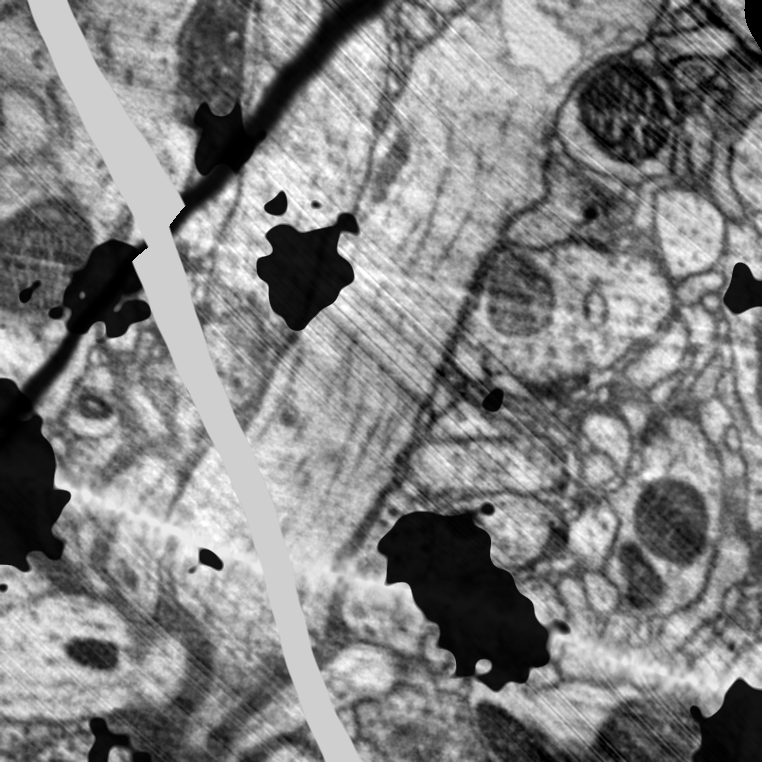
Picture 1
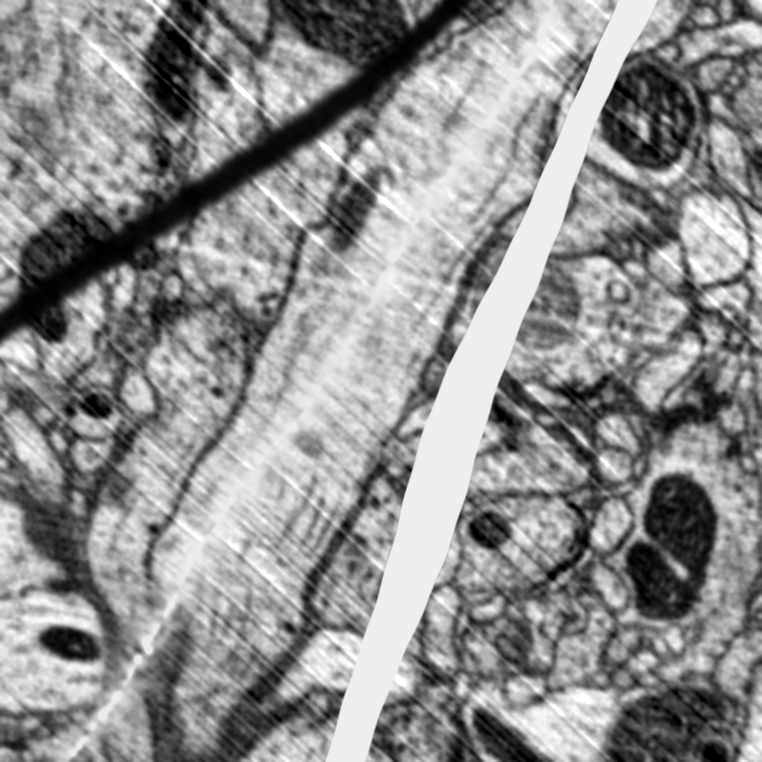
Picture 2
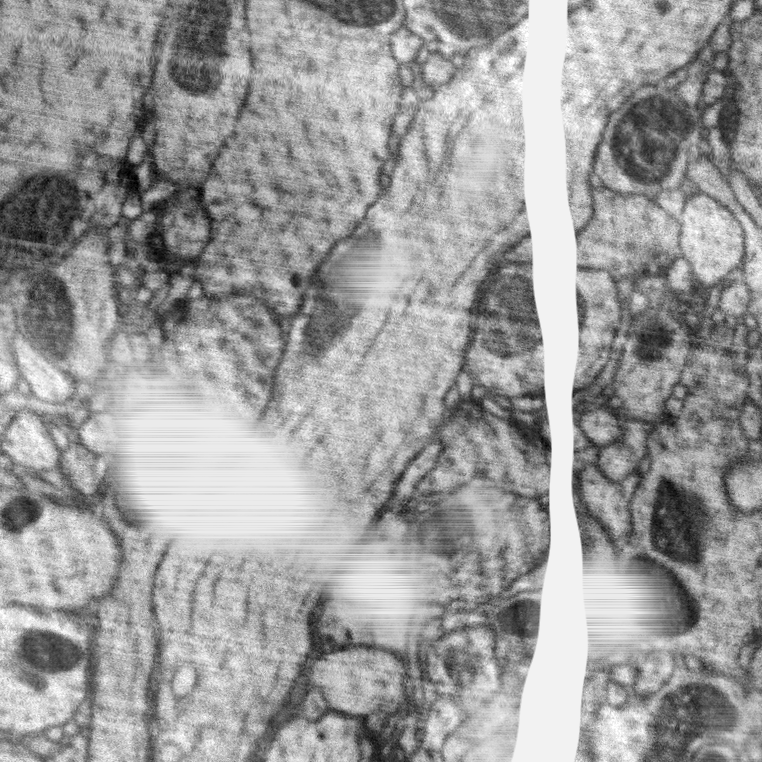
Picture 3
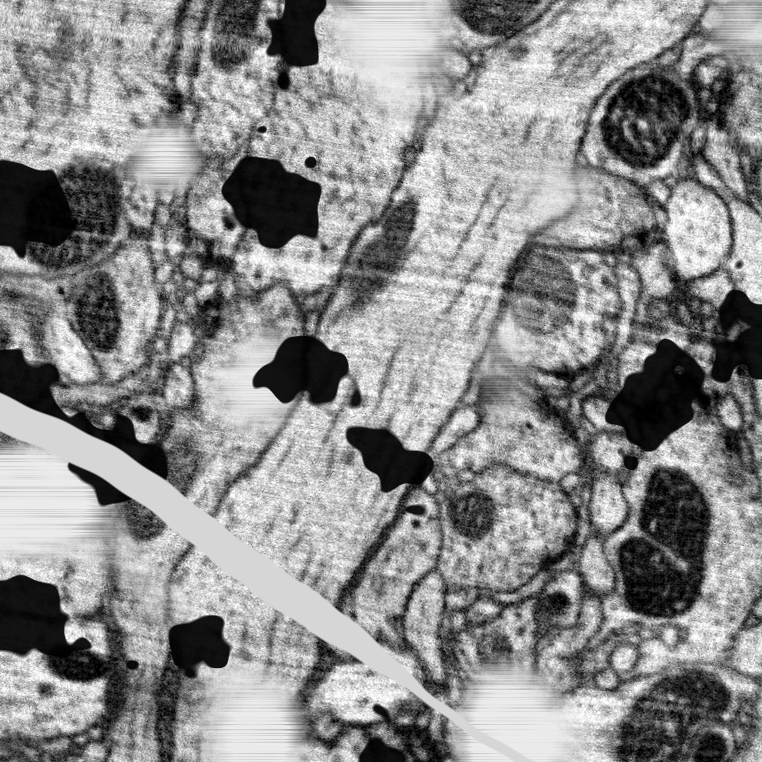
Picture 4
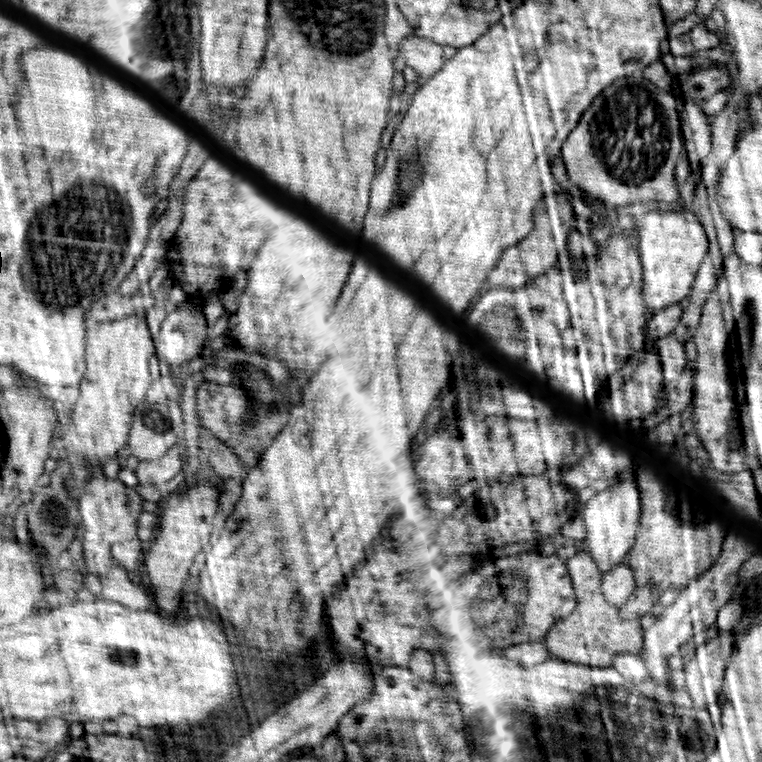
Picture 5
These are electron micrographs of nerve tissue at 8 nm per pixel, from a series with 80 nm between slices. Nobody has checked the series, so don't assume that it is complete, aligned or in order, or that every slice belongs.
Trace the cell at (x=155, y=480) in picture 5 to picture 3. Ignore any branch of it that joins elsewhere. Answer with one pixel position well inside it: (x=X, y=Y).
(x=84, y=469)

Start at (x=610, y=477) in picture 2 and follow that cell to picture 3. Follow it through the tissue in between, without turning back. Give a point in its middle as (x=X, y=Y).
(x=619, y=460)

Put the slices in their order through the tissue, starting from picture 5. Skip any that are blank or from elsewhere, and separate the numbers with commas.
5, 1, 2, 4, 3

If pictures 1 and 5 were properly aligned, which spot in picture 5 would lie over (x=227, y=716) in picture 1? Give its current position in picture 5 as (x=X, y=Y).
(x=246, y=725)

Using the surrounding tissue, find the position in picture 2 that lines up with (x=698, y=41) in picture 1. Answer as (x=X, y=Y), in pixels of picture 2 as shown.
(x=725, y=38)

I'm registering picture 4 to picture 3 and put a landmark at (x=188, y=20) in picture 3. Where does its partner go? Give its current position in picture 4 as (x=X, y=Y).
(x=220, y=3)

